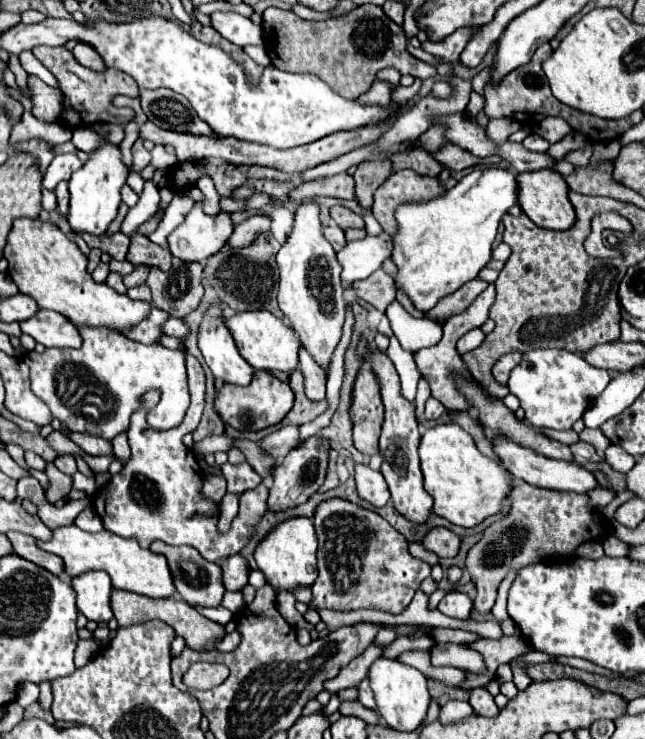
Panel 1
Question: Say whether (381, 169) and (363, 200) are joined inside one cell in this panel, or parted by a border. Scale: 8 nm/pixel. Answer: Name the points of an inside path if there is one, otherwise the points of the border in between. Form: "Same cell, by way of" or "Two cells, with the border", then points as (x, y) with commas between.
Same cell, by way of (373, 185)

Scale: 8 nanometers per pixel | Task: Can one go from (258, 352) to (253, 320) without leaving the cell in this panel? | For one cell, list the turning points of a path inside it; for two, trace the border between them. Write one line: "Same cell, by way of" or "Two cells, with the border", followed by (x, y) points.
Same cell, by way of (266, 335)

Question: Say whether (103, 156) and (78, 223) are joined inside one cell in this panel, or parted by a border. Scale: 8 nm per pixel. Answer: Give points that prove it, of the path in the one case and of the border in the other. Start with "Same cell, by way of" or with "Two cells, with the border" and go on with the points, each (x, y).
Same cell, by way of (91, 189)

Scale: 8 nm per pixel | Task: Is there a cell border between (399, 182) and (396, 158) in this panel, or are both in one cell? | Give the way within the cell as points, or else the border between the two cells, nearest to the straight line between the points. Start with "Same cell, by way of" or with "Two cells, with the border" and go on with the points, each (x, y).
Two cells, with the border (392, 174), (404, 169), (411, 169), (416, 173), (422, 174), (423, 176), (438, 178)

